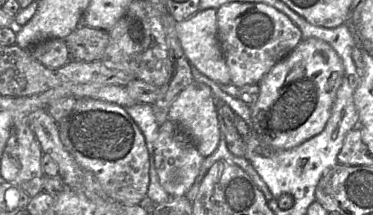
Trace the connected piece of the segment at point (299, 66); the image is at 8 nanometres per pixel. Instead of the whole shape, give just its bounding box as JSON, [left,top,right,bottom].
[250,38,344,151]

